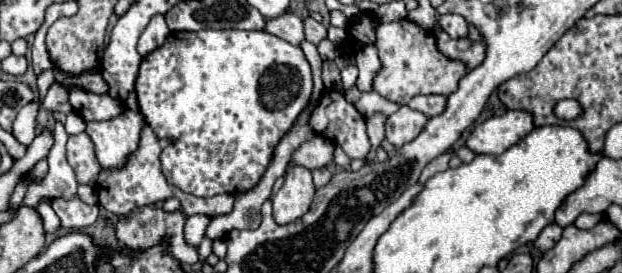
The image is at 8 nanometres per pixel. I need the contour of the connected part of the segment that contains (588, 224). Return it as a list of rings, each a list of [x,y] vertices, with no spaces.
[[[583,212],[583,214],[575,220],[575,226],[587,230],[587,228],[593,228],[593,226],[595,226],[597,222],[601,222],[601,220],[605,220],[605,214],[587,214],[587,212]]]

